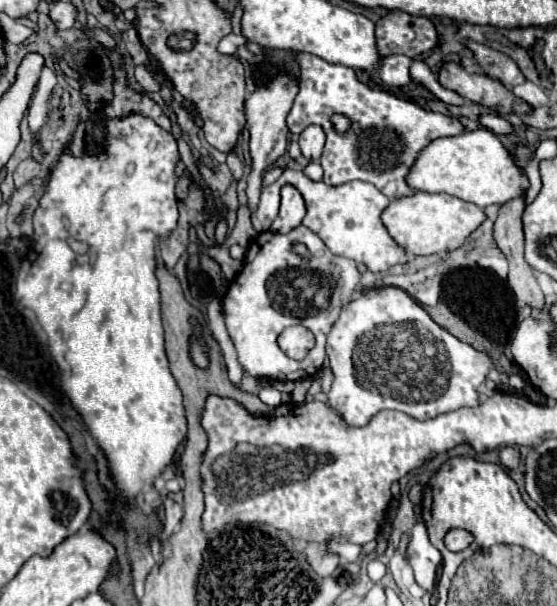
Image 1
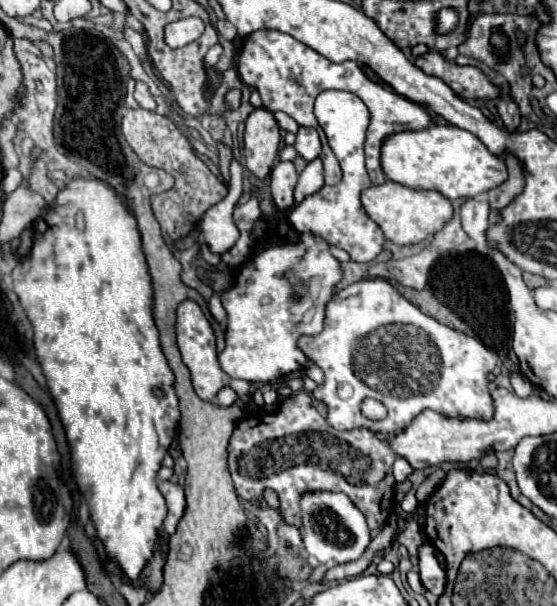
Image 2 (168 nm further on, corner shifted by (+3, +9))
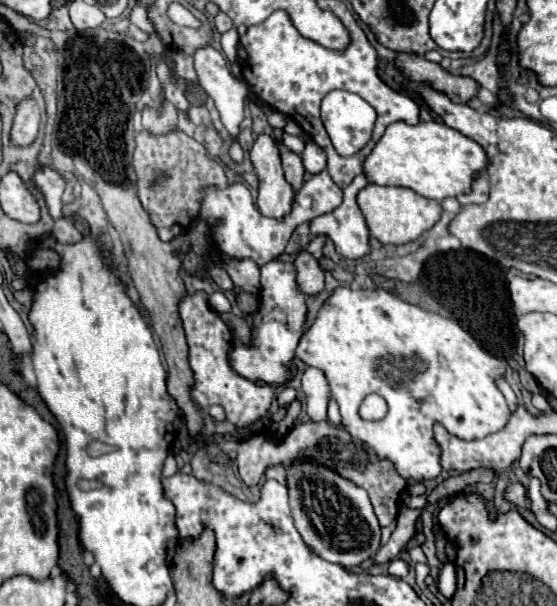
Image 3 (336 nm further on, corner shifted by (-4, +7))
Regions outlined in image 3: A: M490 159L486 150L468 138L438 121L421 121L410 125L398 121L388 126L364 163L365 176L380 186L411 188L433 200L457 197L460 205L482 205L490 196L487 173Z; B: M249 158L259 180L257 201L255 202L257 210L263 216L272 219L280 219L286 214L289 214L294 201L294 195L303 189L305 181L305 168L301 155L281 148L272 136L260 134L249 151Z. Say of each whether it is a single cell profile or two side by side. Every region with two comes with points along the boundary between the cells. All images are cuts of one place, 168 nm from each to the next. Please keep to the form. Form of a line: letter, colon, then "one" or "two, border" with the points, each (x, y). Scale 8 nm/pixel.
A: two, border (485, 174), (479, 175), (473, 181), (469, 192), (460, 194), (457, 197)
B: two, border (280, 147), (280, 163), (284, 179), (294, 193)

